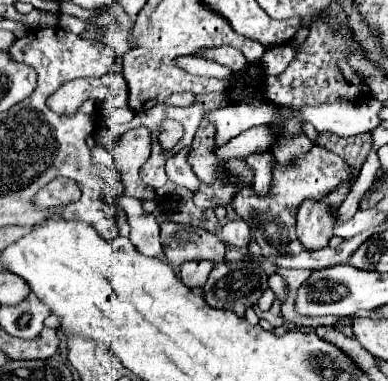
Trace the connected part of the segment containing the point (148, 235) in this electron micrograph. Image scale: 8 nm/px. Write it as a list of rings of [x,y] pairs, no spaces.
[[[125,193],[115,197],[115,205],[123,209],[127,215],[127,223],[131,227],[131,243],[147,257],[161,257],[163,247],[159,241],[159,223],[155,221],[153,213],[147,213],[139,199],[129,197]]]

